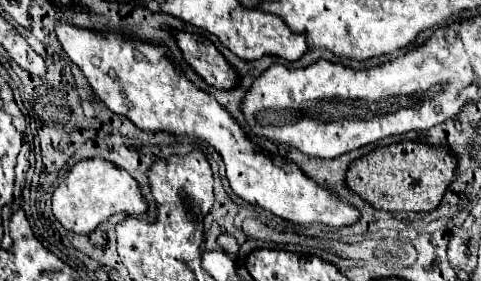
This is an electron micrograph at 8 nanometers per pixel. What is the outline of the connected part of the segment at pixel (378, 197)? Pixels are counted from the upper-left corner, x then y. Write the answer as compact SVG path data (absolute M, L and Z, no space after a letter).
M397 142L375 148L351 162L345 184L349 190L359 194L367 204L377 210L399 212L429 212L435 210L453 178L453 156L445 154L445 148L433 150L423 142Z

